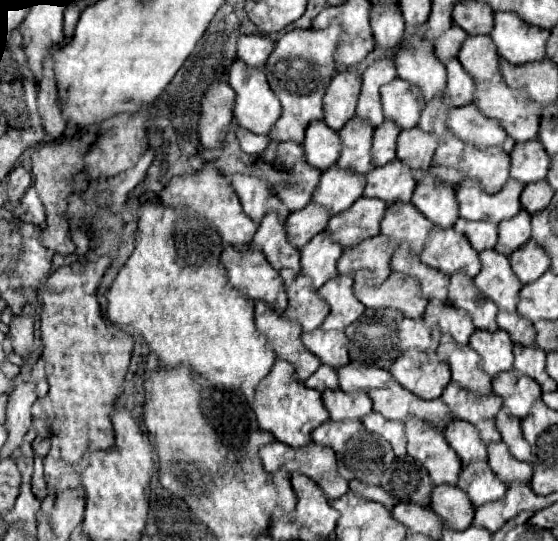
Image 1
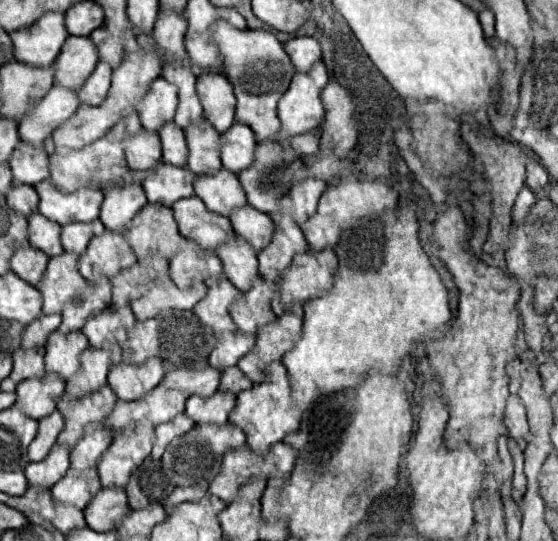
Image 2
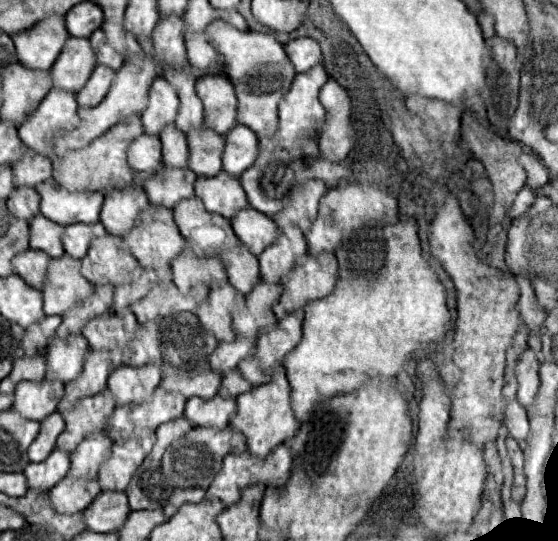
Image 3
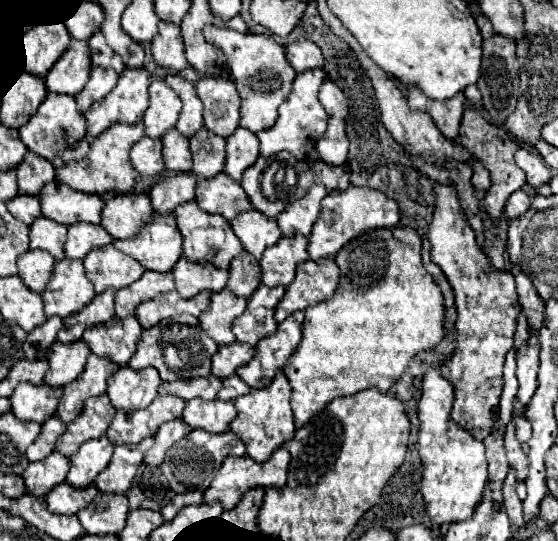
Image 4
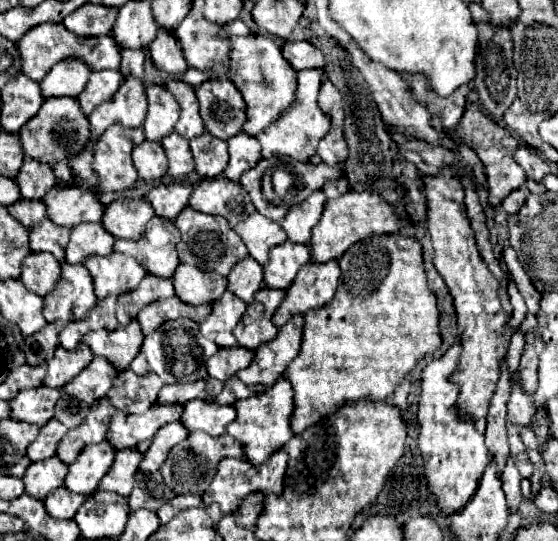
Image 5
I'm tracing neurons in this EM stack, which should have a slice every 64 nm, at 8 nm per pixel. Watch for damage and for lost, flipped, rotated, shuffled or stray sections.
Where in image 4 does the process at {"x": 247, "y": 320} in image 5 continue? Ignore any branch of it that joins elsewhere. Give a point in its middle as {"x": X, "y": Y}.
{"x": 258, "y": 321}

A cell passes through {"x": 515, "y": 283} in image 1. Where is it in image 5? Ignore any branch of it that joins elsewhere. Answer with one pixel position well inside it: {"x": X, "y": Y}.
{"x": 71, "y": 301}

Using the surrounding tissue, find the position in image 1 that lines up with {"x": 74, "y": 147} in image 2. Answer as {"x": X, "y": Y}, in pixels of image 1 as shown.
{"x": 483, "y": 147}

